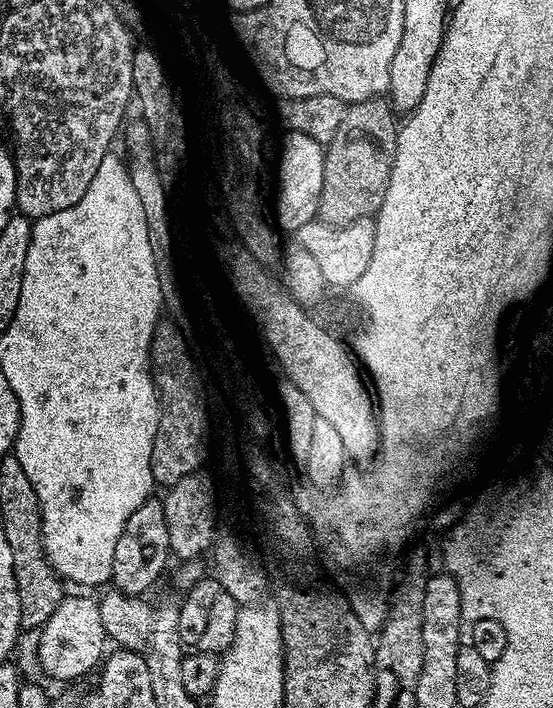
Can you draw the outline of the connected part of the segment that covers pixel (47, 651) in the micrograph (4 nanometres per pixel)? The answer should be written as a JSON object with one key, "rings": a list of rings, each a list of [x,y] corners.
{"rings":[[[65,595],[58,610],[39,629],[40,641],[36,644],[36,656],[40,659],[40,668],[56,680],[76,680],[84,676],[92,667],[99,665],[106,655],[106,635],[102,626],[102,617],[95,599],[88,596]]]}

